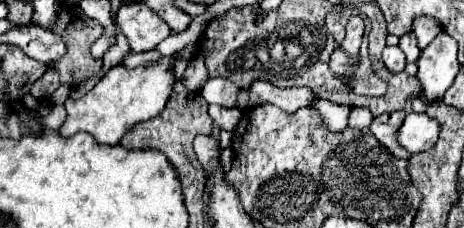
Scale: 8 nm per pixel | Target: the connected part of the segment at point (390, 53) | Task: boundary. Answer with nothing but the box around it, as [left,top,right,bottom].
[382,47,406,73]

